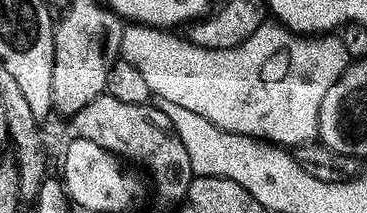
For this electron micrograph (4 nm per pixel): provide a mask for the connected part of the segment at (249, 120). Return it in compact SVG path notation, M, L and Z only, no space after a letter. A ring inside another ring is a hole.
M264 22L252 36L243 44L238 44L235 48L202 48L196 44L192 44L190 39L179 36L170 36L170 31L164 30L159 26L150 24L128 23L123 29L123 37L121 38L119 55L131 66L135 66L141 72L142 77L149 84L149 90L152 97L159 100L168 100L169 102L177 102L177 106L185 106L185 110L193 110L193 114L201 114L201 118L205 118L209 122L213 122L219 128L223 128L226 132L236 132L242 136L254 136L257 140L265 140L272 144L280 146L298 146L314 141L319 134L319 111L321 110L321 102L325 98L325 94L329 94L329 86L333 86L333 82L337 82L337 78L341 78L341 74L347 68L349 57L340 37L335 34L300 34L291 31L290 28L284 28L278 22Z

